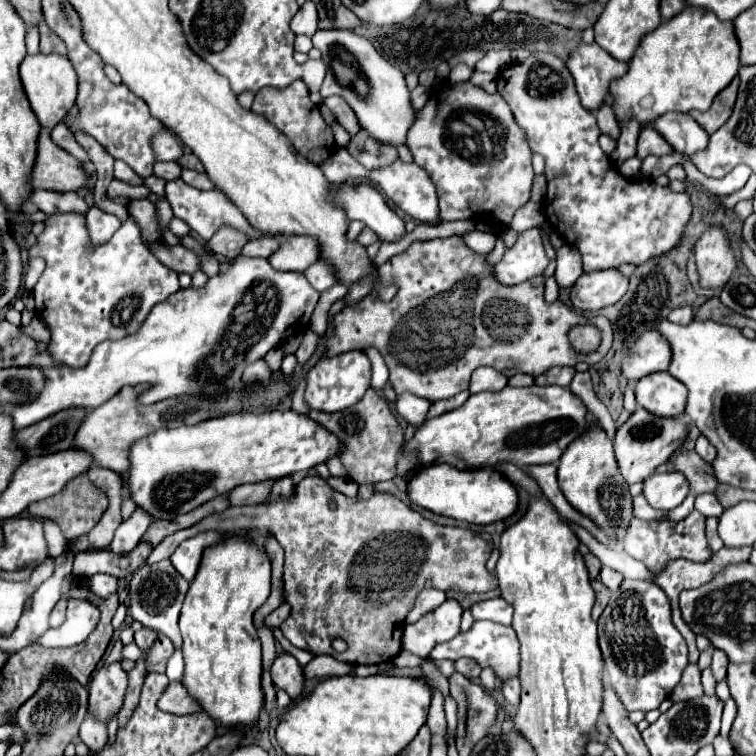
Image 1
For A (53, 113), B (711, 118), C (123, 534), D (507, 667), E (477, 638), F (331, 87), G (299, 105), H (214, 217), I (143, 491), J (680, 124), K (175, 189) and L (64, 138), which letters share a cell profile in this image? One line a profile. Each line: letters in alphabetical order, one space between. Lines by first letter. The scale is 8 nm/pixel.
A
B
C
D E
F
G
H K
I
J
L

